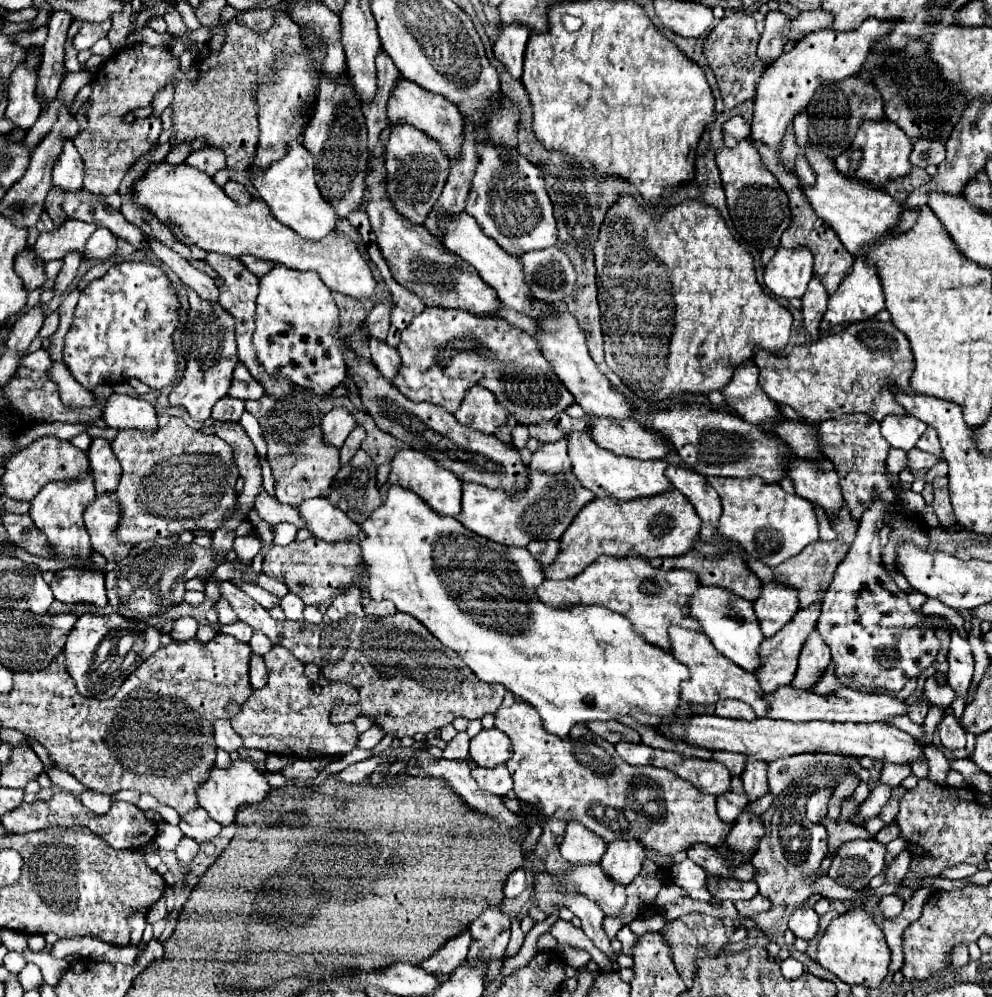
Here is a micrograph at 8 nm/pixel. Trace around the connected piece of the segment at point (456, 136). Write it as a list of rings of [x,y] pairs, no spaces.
[[[400,80],[398,86],[392,92],[392,98],[388,102],[388,120],[392,124],[400,124],[406,122],[418,130],[422,130],[424,134],[428,134],[432,140],[436,140],[440,144],[440,148],[444,150],[444,154],[456,156],[456,152],[460,152],[460,144],[464,142],[464,118],[460,114],[460,110],[444,100],[444,96],[432,94],[428,90],[418,88],[418,84],[412,84],[410,80]]]

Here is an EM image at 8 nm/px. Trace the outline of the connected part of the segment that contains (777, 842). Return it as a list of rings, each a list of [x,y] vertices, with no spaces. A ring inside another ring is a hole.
[[[804,752],[800,756],[788,756],[784,760],[774,760],[768,762],[768,784],[770,784],[770,794],[772,794],[772,804],[770,808],[760,816],[764,824],[764,838],[760,840],[758,852],[752,856],[752,864],[758,868],[756,874],[756,884],[758,884],[758,894],[768,898],[772,904],[778,906],[800,906],[806,902],[808,896],[812,894],[822,894],[826,898],[836,898],[836,900],[860,900],[866,898],[866,894],[872,896],[886,896],[894,894],[898,886],[882,884],[878,888],[862,888],[862,890],[850,890],[828,876],[816,876],[820,862],[826,856],[826,828],[822,824],[812,824],[806,818],[806,800],[812,792],[818,792],[820,788],[836,788],[842,776],[854,774],[854,770],[842,766],[844,754],[828,754],[828,752]],[[824,762],[838,762],[836,766],[826,766]]]

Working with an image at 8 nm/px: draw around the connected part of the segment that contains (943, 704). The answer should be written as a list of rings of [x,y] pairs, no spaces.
[[[928,676],[926,678],[926,684],[924,684],[922,698],[928,702],[928,706],[936,706],[936,708],[946,710],[956,700],[956,692],[948,684],[946,686],[938,686],[936,678],[934,676]]]

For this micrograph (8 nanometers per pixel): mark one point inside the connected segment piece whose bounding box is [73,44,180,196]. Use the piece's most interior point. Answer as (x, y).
(108, 146)

